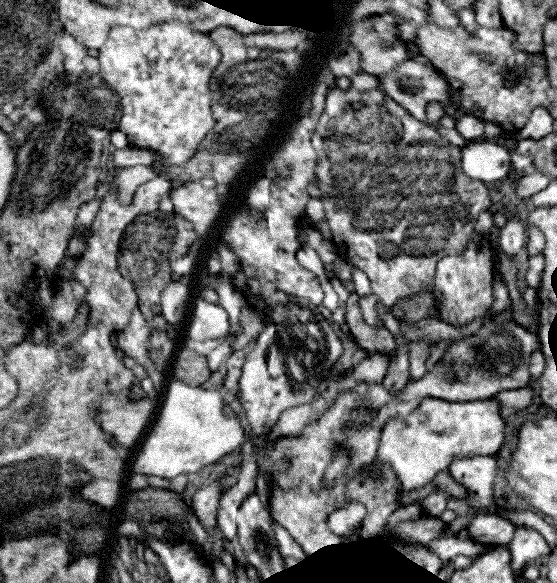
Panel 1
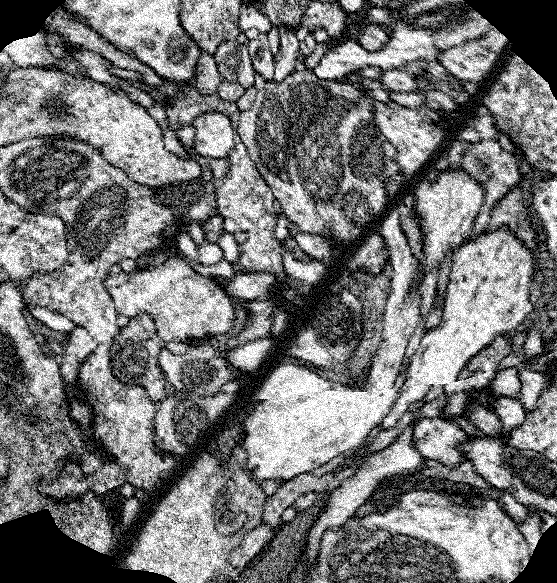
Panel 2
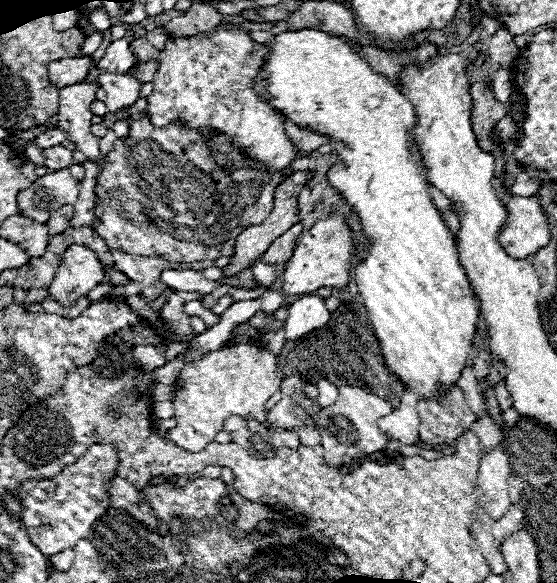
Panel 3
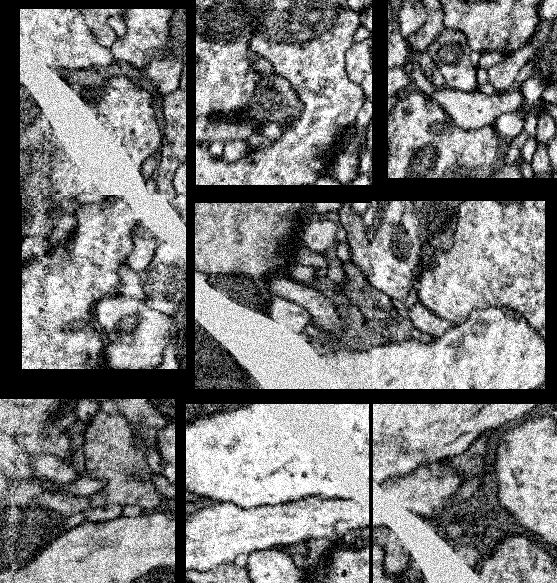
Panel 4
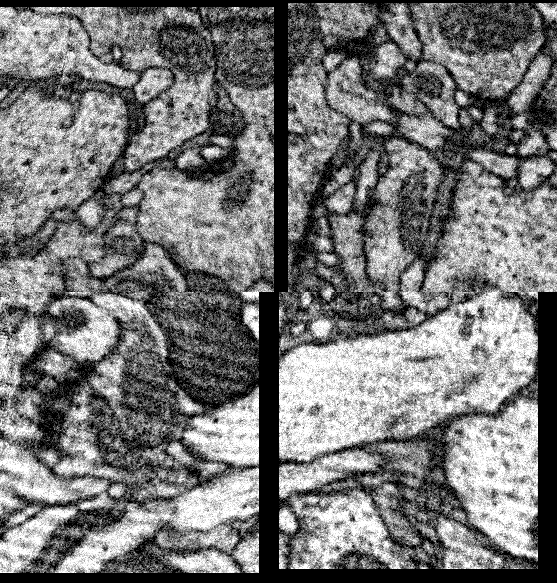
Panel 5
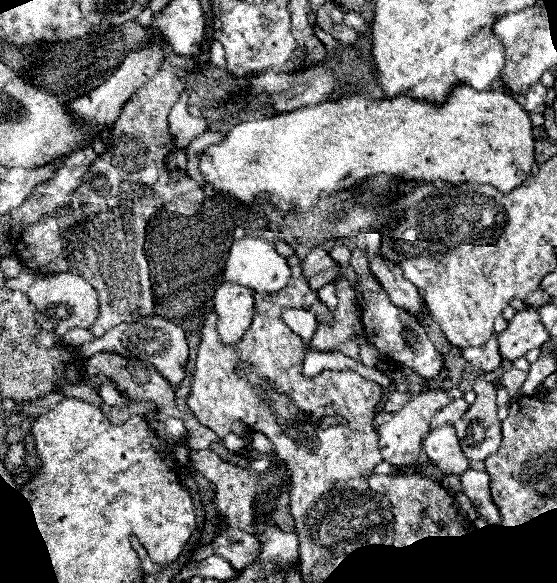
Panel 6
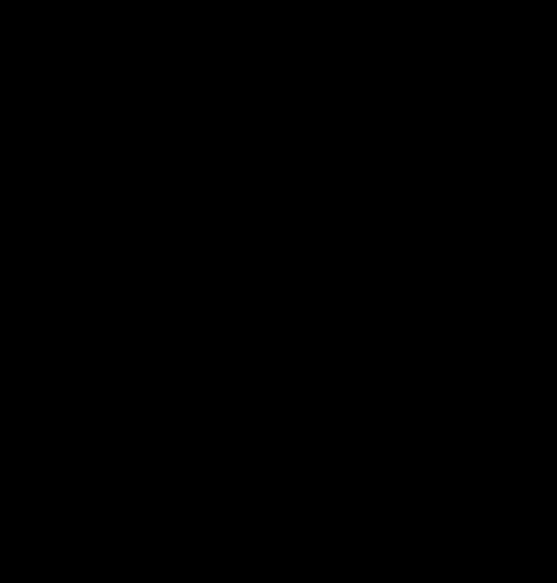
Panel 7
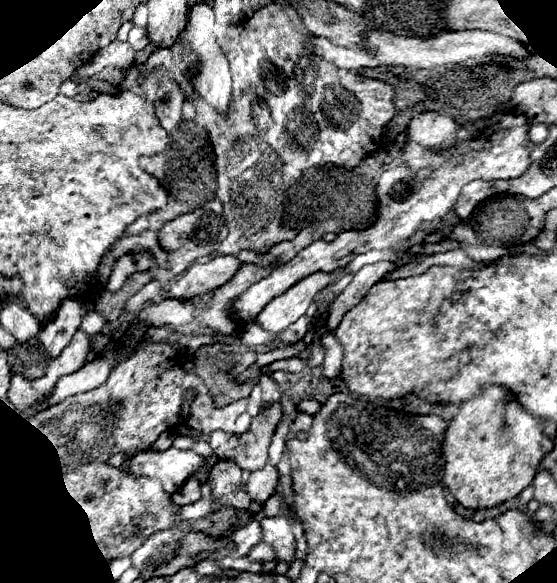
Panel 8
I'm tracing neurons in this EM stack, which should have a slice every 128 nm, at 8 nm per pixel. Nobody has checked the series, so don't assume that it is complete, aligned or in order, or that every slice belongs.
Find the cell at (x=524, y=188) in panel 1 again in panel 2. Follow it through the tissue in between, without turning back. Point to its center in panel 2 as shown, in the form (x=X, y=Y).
(x=371, y=39)

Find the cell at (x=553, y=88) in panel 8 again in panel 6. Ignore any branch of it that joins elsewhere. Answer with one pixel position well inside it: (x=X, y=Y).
(x=181, y=22)

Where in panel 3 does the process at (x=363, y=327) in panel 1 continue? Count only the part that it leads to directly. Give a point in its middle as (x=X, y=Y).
(x=251, y=244)

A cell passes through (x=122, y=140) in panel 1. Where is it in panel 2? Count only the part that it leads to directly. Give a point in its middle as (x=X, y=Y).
(x=57, y=321)

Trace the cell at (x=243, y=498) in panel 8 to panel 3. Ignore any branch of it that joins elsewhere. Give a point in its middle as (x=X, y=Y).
(x=145, y=73)

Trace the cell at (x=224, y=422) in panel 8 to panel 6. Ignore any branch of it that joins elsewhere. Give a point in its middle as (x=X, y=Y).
(x=324, y=427)

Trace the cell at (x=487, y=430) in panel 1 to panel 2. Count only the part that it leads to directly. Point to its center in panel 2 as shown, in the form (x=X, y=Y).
(x=487, y=292)

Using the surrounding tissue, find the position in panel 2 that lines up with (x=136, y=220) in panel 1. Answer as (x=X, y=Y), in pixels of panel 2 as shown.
(x=106, y=342)

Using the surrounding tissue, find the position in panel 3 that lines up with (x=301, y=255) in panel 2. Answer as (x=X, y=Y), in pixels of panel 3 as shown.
(x=238, y=267)

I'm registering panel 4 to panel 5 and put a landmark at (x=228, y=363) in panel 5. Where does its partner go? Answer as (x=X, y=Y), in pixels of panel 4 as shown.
(x=223, y=383)

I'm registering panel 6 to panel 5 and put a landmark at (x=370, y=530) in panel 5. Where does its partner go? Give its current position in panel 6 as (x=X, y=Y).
(x=286, y=15)

